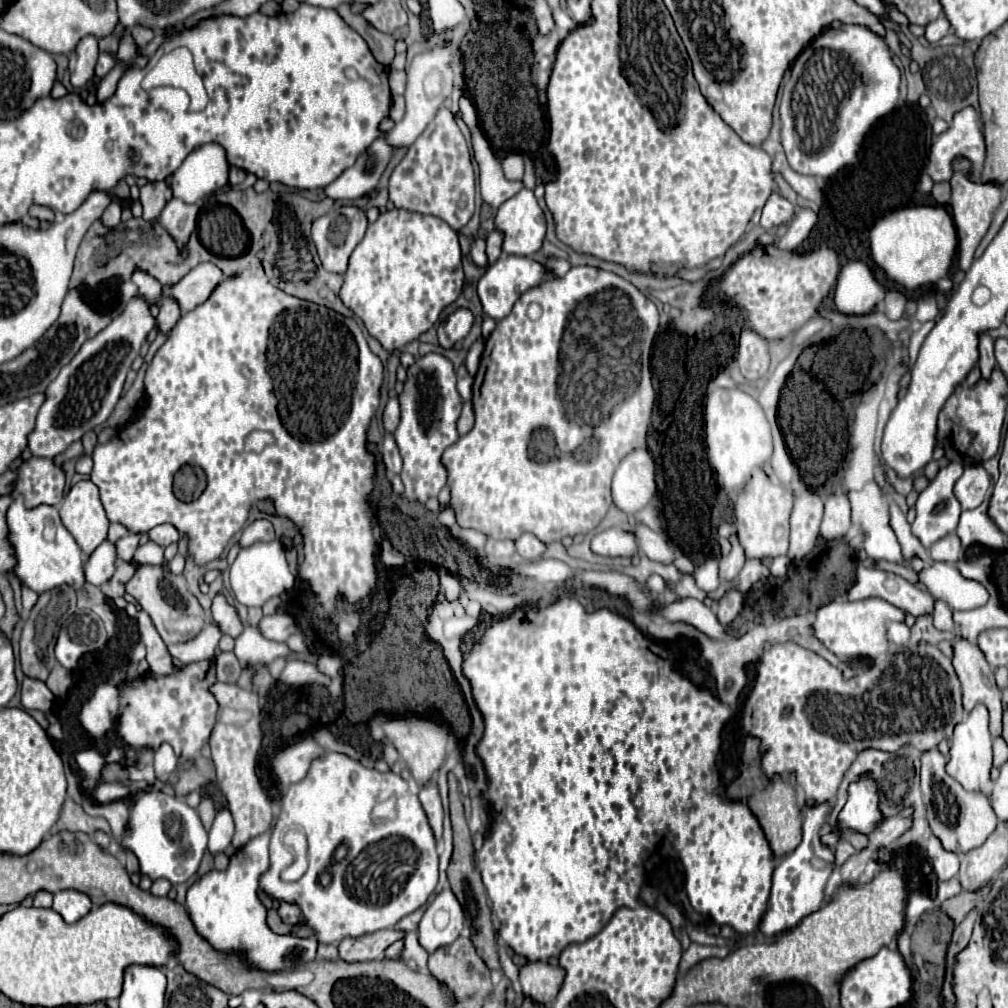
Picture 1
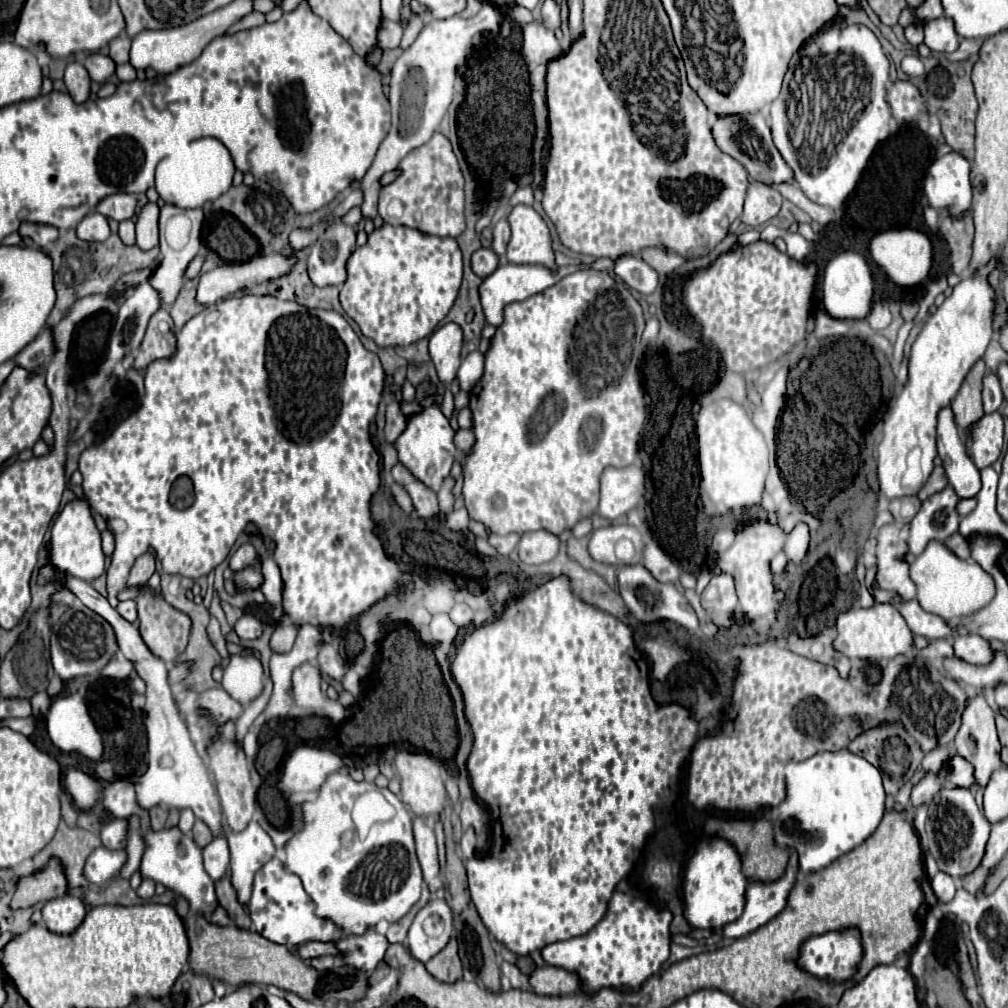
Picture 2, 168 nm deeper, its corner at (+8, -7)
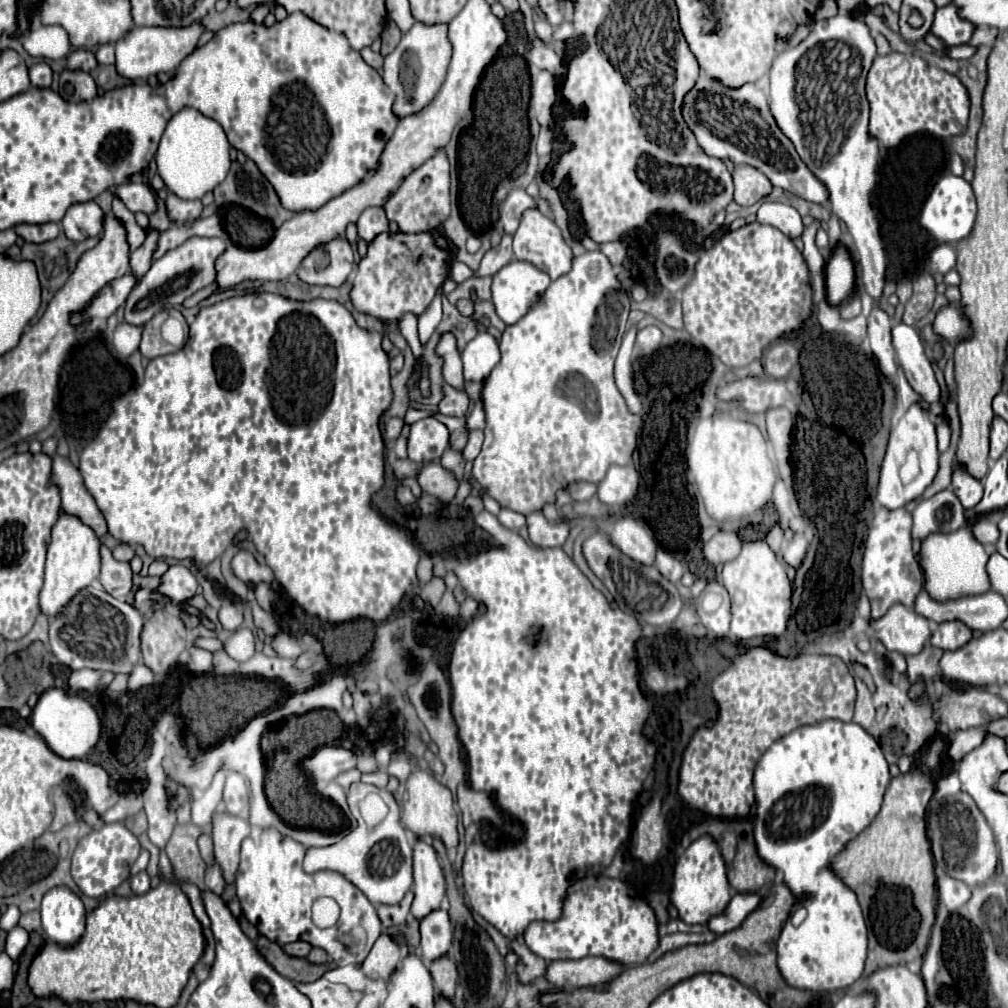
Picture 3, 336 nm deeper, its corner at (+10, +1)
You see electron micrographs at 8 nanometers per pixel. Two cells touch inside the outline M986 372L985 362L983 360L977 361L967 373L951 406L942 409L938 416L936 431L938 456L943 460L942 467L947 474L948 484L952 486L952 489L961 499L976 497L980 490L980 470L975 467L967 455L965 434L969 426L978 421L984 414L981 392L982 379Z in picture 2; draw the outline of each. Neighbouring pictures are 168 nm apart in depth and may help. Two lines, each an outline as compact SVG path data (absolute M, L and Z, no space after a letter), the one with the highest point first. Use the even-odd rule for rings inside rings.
M977 361L967 373L957 396L951 403L950 408L963 435L966 434L969 426L984 414L981 392L982 379L986 372L985 362Z
M950 407L942 409L938 416L936 431L936 444L938 456L943 460L942 467L947 474L948 484L961 499L976 497L980 490L980 470L967 455L965 435L959 429L953 411Z

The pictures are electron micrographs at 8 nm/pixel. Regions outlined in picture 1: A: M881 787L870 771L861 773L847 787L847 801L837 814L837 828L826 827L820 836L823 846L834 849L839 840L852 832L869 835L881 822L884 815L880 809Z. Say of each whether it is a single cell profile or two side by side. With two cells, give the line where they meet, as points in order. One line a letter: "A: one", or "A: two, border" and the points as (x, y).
A: one

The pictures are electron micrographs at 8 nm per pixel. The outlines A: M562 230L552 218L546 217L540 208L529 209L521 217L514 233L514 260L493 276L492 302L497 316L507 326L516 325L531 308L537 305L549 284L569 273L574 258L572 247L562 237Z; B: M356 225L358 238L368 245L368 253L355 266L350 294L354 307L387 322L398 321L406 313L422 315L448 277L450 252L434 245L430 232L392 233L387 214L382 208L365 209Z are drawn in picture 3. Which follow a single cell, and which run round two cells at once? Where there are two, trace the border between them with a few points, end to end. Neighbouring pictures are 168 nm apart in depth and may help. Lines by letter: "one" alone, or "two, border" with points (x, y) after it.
A: two, border (515, 259), (526, 260), (544, 272), (552, 281)
B: two, border (392, 233), (382, 232), (368, 246)

